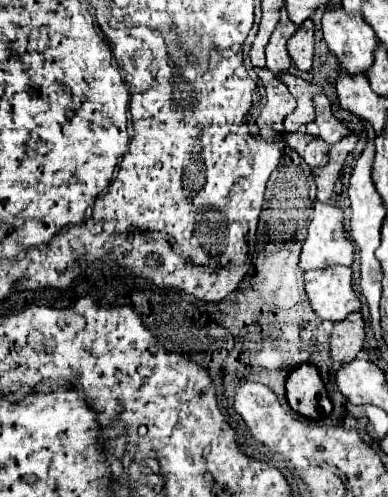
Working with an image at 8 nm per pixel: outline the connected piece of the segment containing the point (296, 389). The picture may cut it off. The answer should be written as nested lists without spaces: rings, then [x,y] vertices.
[[[311,363],[295,367],[287,377],[287,401],[293,411],[309,419],[323,419],[333,411],[319,371]]]

